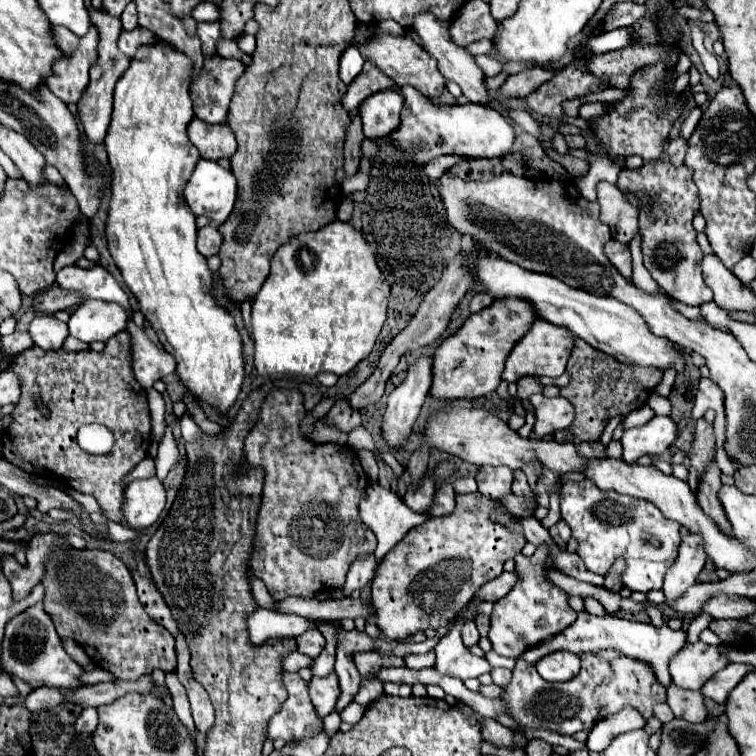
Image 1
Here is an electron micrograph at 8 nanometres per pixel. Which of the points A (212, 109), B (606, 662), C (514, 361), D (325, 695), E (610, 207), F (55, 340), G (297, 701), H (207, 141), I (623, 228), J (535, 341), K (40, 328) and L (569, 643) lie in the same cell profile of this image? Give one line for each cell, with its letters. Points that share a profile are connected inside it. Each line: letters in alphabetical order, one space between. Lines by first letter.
A
B
C J
D
E I
F K
G
H
L

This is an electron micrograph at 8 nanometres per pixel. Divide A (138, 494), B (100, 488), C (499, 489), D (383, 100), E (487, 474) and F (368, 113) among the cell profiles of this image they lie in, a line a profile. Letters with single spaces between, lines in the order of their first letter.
A
B
C E
D F

